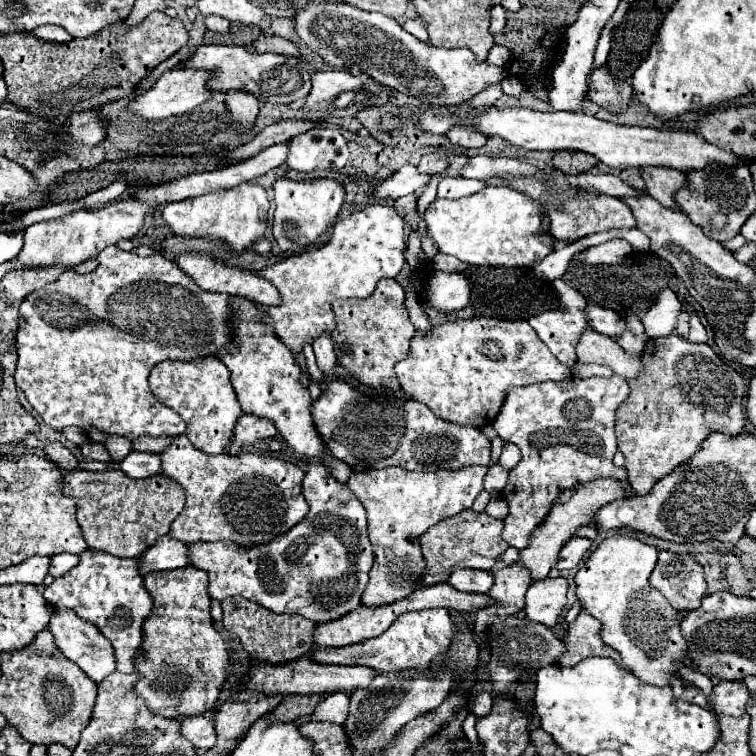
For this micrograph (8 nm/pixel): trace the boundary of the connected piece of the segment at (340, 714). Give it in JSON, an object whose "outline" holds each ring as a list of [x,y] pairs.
{"outline":[[[343,692],[327,694],[319,704],[317,710],[313,712],[313,722],[333,722],[333,724],[343,724],[349,714],[349,696]]]}

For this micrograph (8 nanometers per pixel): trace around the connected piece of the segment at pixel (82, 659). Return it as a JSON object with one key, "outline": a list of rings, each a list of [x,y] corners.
{"outline":[[[55,610],[55,614],[51,616],[51,622],[49,622],[49,630],[55,636],[55,644],[59,646],[63,656],[69,658],[71,662],[75,662],[93,682],[101,682],[101,678],[115,672],[115,654],[113,654],[111,642],[107,638],[103,638],[103,634],[93,624],[77,618],[75,612]]]}

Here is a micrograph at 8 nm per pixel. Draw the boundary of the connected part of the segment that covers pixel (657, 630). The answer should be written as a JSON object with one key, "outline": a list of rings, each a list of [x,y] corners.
{"outline":[[[631,536],[607,538],[581,564],[575,584],[581,610],[601,622],[601,640],[621,654],[623,666],[641,682],[645,680],[657,688],[665,688],[671,686],[673,678],[683,680],[677,672],[677,660],[683,666],[689,666],[691,660],[679,628],[681,612],[673,610],[665,602],[665,596],[649,586],[649,574],[653,572],[657,554],[657,548]]]}

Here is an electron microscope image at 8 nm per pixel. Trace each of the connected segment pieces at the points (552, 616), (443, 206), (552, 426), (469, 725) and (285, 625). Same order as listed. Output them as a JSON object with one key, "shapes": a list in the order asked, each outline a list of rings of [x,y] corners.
{"shapes":[[[[543,578],[531,582],[525,594],[525,616],[533,622],[541,622],[553,628],[565,608],[567,580],[565,578]]],[[[487,186],[473,196],[457,200],[435,198],[427,206],[423,220],[427,224],[427,236],[437,244],[441,254],[455,256],[473,266],[529,268],[551,254],[551,248],[537,240],[541,228],[539,206],[509,186]]],[[[617,374],[611,378],[591,376],[585,380],[569,378],[563,382],[541,382],[513,388],[507,394],[493,428],[503,440],[519,446],[521,460],[509,470],[509,480],[501,490],[501,496],[509,506],[509,514],[503,518],[503,540],[511,546],[503,552],[503,558],[497,560],[495,570],[517,562],[519,550],[529,546],[529,534],[545,522],[549,508],[555,506],[563,490],[599,478],[615,478],[623,482],[625,498],[633,496],[627,470],[613,464],[613,454],[617,452],[617,438],[613,432],[615,410],[627,396],[629,386]]],[[[473,714],[468,715],[463,722],[463,732],[465,734],[465,737],[468,739],[472,746],[477,746],[479,742],[479,738],[475,728],[476,722],[477,717]]],[[[241,596],[221,600],[221,608],[223,608],[223,626],[241,640],[241,646],[249,656],[259,658],[261,662],[283,664],[305,656],[313,648],[315,624],[299,614],[275,614],[273,610],[263,608],[257,602],[251,602]]]]}

